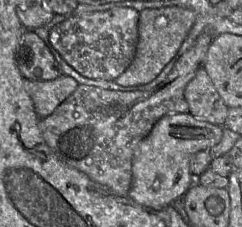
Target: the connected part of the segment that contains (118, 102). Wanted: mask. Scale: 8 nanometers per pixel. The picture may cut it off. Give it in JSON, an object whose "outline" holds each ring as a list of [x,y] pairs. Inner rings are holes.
{"outline":[[[208,31],[201,33],[194,44],[177,59],[166,79],[150,91],[114,91],[79,84],[52,114],[45,119],[40,119],[39,127],[45,143],[67,166],[83,172],[91,180],[119,196],[128,196],[132,183],[132,160],[137,145],[149,135],[155,123],[163,116],[189,112],[184,90],[195,72],[203,67],[212,39],[213,37]]]}

